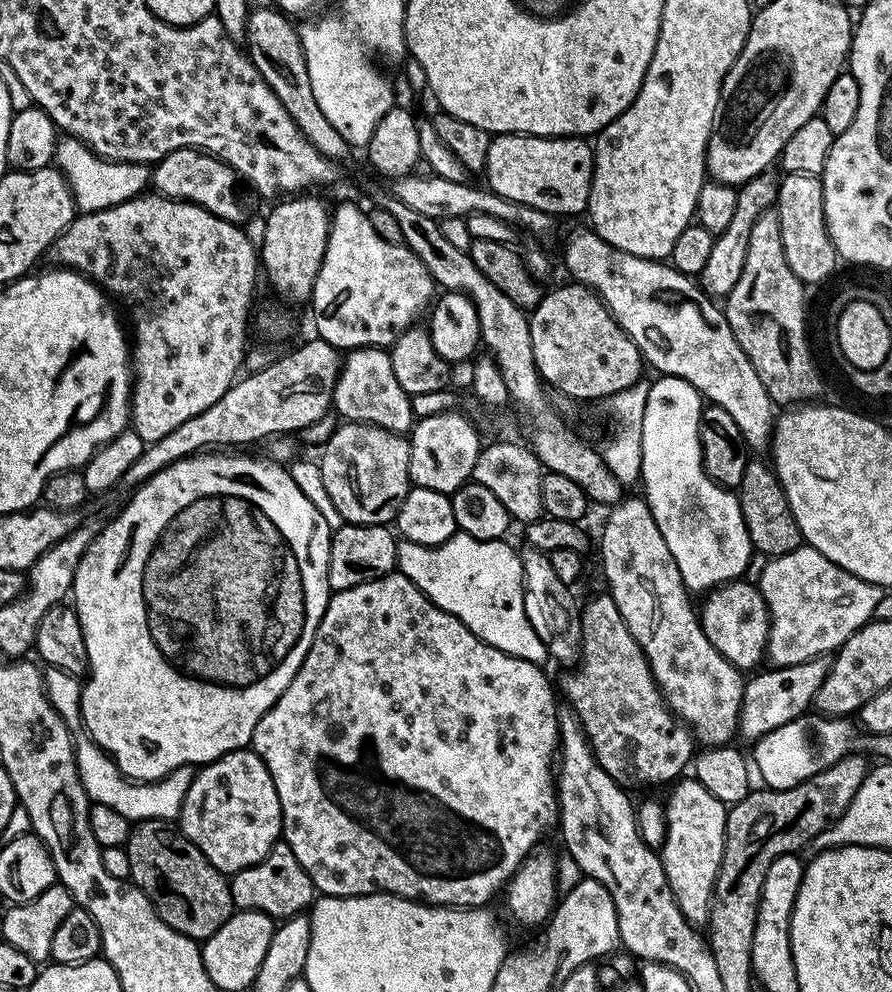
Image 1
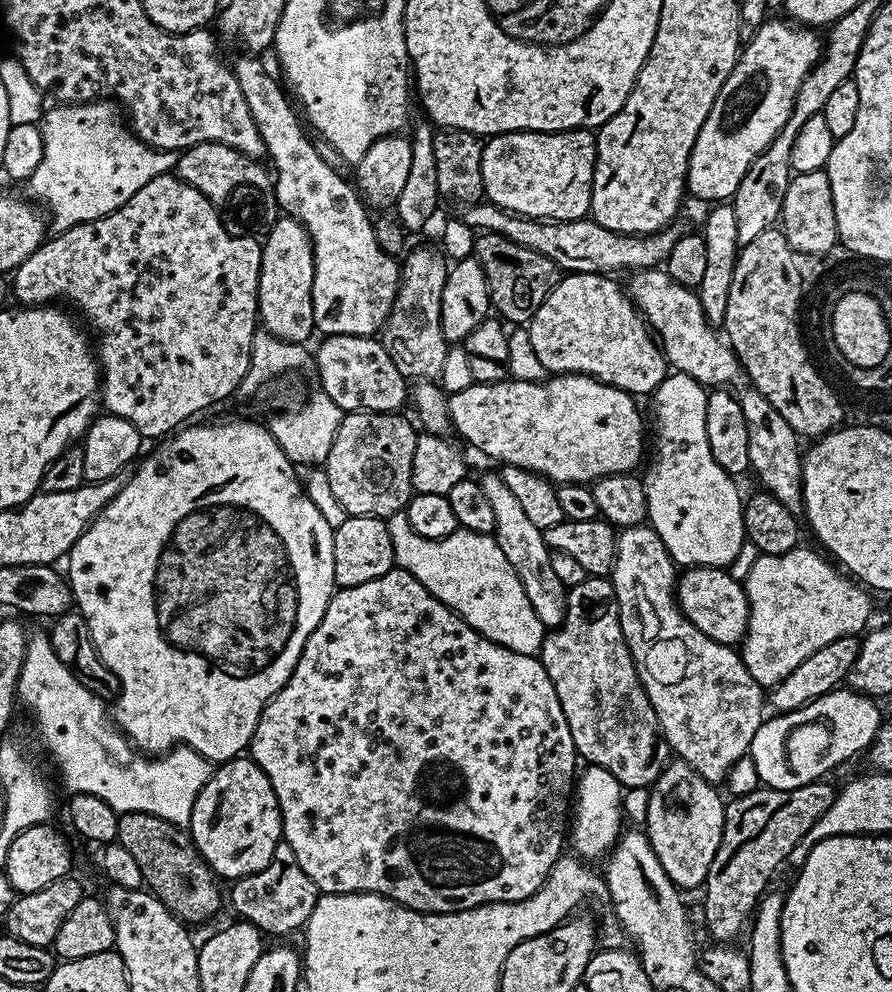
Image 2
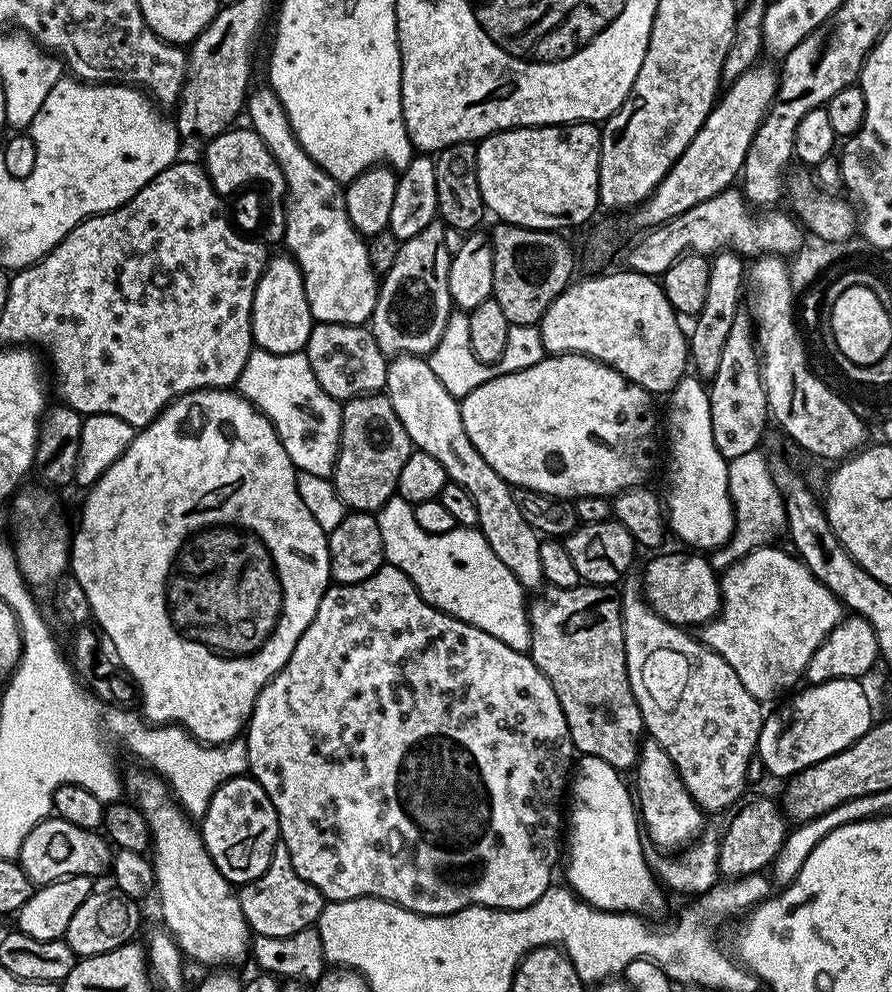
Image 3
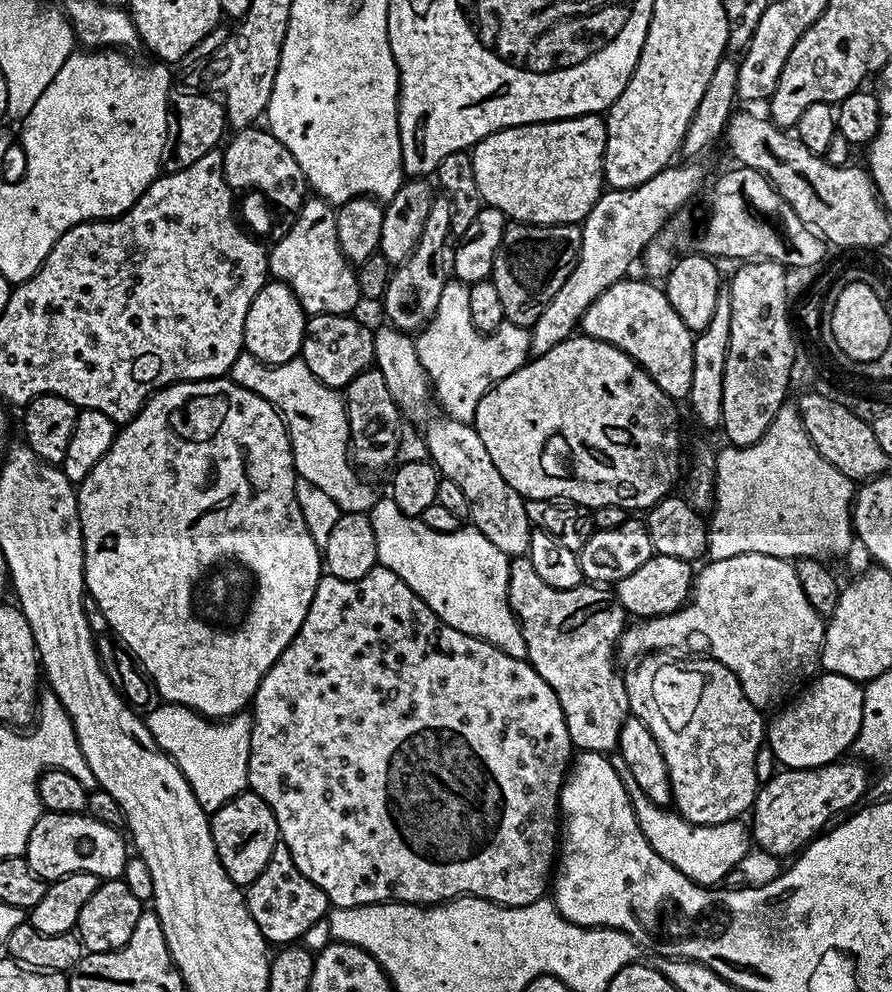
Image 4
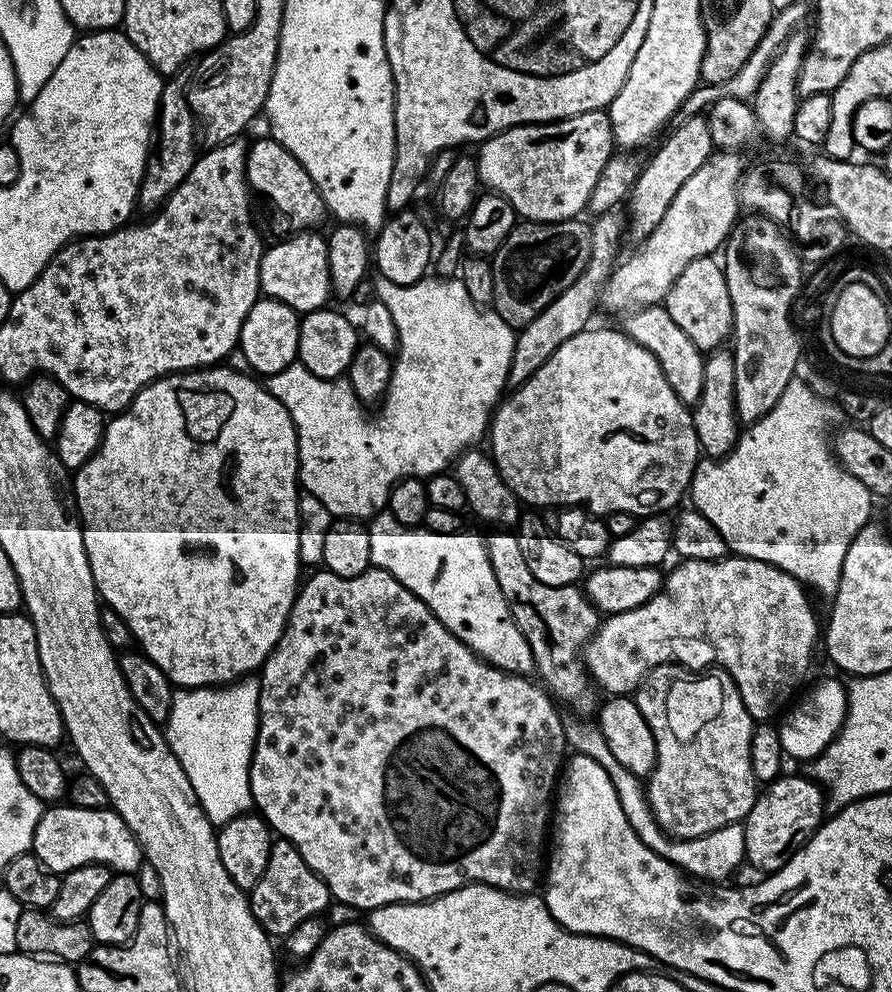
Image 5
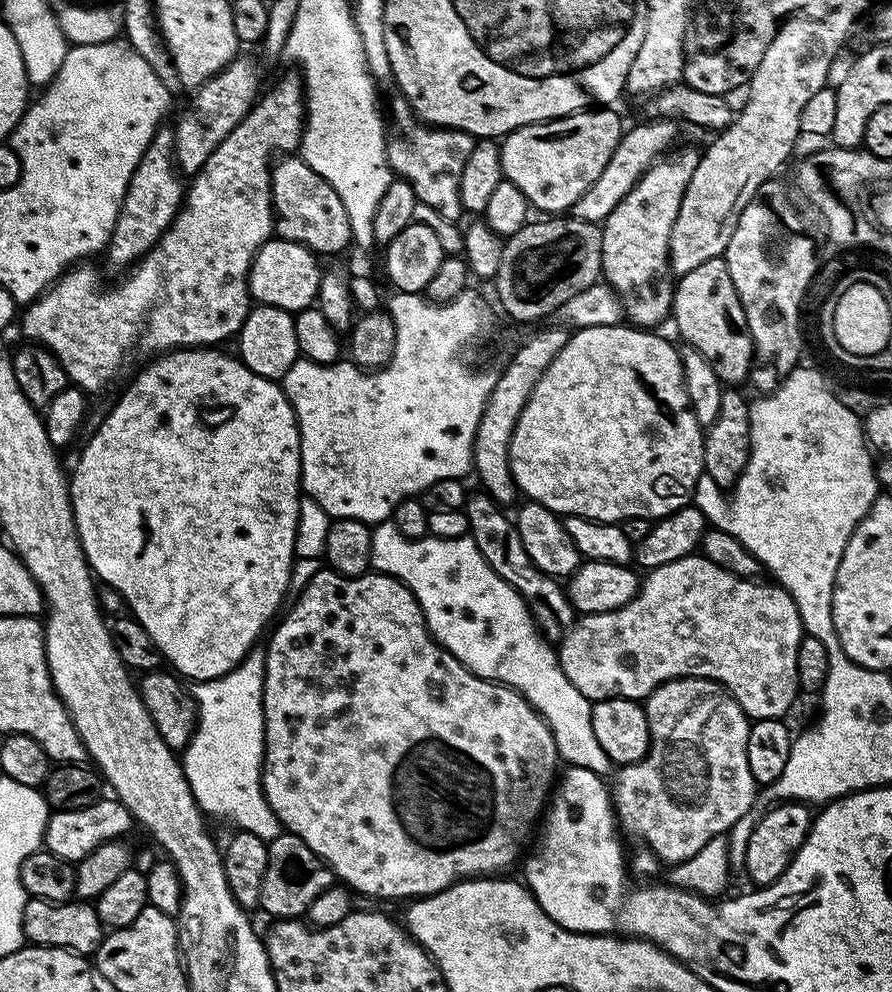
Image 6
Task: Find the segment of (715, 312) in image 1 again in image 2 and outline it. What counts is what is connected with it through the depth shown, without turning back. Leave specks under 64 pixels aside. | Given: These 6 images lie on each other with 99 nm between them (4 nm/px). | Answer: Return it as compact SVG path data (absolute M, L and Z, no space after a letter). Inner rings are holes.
M660 268L633 272L629 280L632 281L626 284L626 291L632 303L658 337L664 359L675 371L684 372L705 386L733 386L740 376L742 380L740 359L727 339L708 321L693 289L674 282L674 278ZM748 386L744 393L739 393L738 399L742 406L742 414L746 414L746 430L750 434L750 462L748 467L751 475L756 475L760 479L759 487L763 491L772 495L781 504L786 506L787 510L793 513L799 513L804 506L804 458L802 455L801 437L766 402L766 398L758 389Z

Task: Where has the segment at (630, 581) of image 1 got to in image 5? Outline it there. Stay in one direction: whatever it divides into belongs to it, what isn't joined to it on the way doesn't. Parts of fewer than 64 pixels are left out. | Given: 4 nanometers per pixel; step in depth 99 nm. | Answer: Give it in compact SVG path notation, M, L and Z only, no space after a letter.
M660 664L641 682L638 703L656 743L656 769L647 777L646 795L660 829L677 840L693 840L727 824L741 823L750 814L758 795L758 781L750 766L754 721L727 672Z

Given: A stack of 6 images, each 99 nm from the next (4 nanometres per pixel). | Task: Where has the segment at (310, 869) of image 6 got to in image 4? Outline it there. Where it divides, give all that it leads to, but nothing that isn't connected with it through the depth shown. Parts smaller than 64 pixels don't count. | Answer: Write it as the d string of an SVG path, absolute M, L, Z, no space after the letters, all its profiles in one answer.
M282 842L274 846L274 854L270 854L270 862L266 862L266 870L254 878L254 882L247 885L246 899L248 909L258 922L258 930L265 940L272 946L287 946L295 944L316 923L323 921L330 911L326 894L298 866L294 866L294 858L290 850Z

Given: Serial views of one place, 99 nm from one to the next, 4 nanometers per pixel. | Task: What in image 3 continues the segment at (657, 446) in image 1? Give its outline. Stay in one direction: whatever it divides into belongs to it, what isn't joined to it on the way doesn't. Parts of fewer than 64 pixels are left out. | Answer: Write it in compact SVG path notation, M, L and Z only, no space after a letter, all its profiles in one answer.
M695 374L684 375L679 382L673 386L672 391L667 393L668 400L668 496L666 495L666 524L672 532L681 540L681 545L687 546L692 550L715 550L723 548L727 544L732 532L736 528L736 519L732 513L732 499L728 489L728 461L718 454L718 446L714 446L714 430L710 430L710 398L705 381Z

